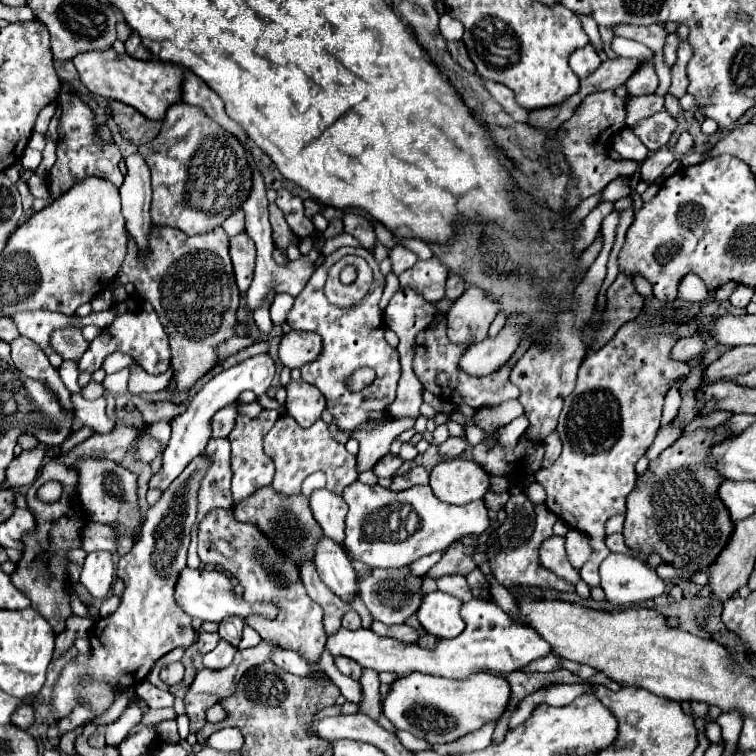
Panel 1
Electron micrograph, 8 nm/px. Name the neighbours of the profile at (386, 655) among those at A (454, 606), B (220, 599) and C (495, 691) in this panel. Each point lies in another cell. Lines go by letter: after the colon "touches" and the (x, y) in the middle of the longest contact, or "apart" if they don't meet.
A: touches (462, 630)
B: apart
C: touches (446, 676)

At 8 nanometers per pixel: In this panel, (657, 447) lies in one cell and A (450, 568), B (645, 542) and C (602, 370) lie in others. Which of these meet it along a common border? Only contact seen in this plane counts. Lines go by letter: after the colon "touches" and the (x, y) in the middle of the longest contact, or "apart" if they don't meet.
A: apart
B: touches (667, 447)
C: touches (653, 440)

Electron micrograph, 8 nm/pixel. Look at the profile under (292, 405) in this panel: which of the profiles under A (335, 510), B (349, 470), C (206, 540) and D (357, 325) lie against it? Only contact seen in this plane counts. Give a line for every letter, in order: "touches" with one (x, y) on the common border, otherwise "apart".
A: apart
B: touches (297, 422)
C: apart
D: touches (316, 389)

